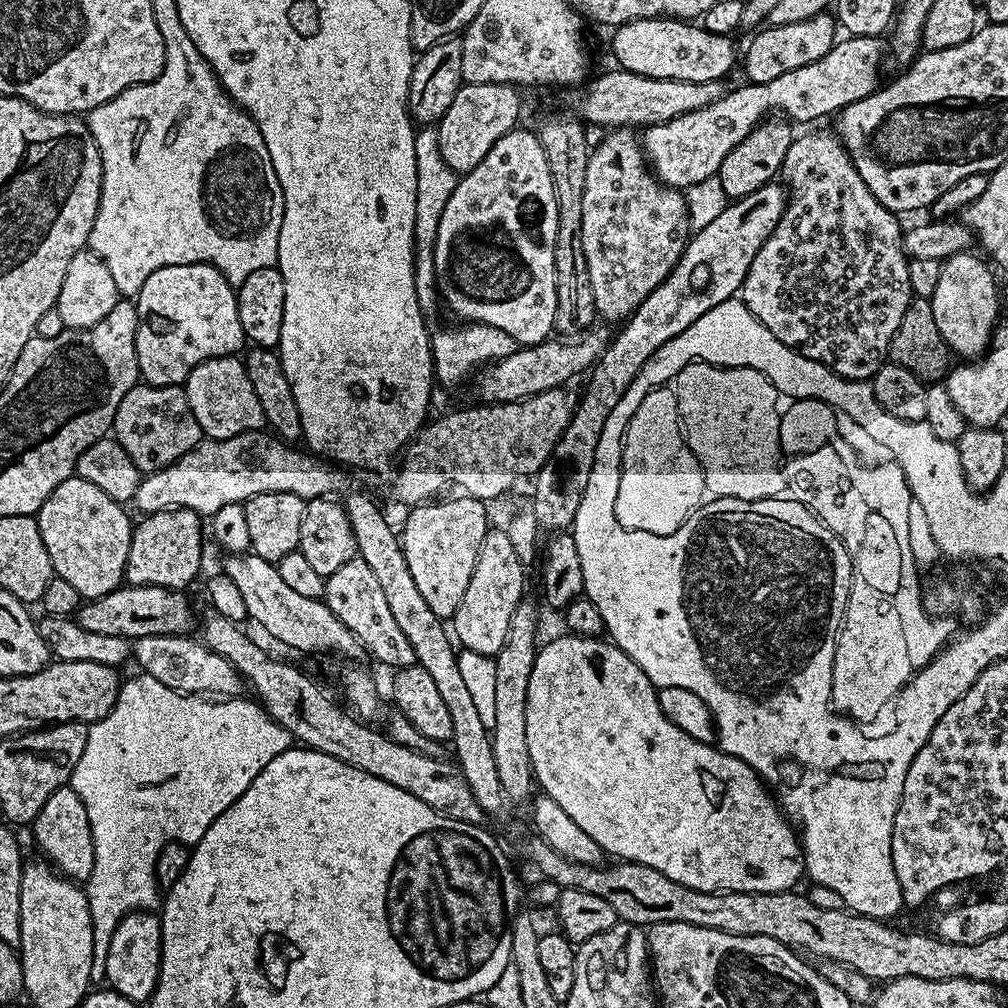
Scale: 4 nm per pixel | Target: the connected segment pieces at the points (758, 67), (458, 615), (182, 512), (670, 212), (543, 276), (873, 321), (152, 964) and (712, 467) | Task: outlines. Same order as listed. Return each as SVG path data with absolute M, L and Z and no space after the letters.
M828 12L818 14L809 20L791 22L789 25L780 25L777 28L764 26L751 37L748 49L742 52L742 68L751 83L770 82L781 74L790 74L790 70L809 66L818 62L832 45L838 40L838 24Z
M489 527L486 538L482 538L482 550L478 550L478 562L474 562L470 586L466 586L466 595L450 621L451 631L461 649L493 658L498 650L502 650L502 642L506 642L506 634L510 630L510 620L514 618L514 610L526 596L524 572L526 566L514 554L513 543L505 529Z
M168 508L165 512L145 515L143 519L132 530L125 581L138 586L187 589L187 584L199 574L200 559L204 556L206 532L200 529L200 513L192 512L189 508Z
M614 127L607 133L607 136L600 145L593 147L588 153L586 162L586 191L582 194L582 254L586 254L586 270L590 270L590 290L594 290L594 306L597 317L608 320L623 322L632 315L632 311L647 298L652 291L659 286L663 280L674 270L674 266L680 260L684 252L684 245L690 235L688 223L688 204L684 200L684 192L670 188L667 184L656 179L656 173L646 163L644 145L641 137L636 136L631 127Z
M517 126L512 131L507 132L474 166L474 170L463 173L457 179L454 194L450 194L450 202L446 202L446 210L442 210L442 219L438 222L438 234L434 242L434 270L436 271L436 286L439 295L442 297L442 304L449 308L454 315L460 316L461 321L474 324L485 324L494 326L498 330L506 330L516 339L517 345L527 346L530 344L541 344L543 340L549 339L553 335L556 323L554 314L556 313L556 303L558 294L556 293L556 275L554 274L554 250L556 249L556 239L558 238L558 202L556 201L556 191L554 190L554 178L550 174L550 162L546 162L546 150L542 150L542 142L535 131L527 132L523 126Z
M832 130L808 132L805 136L797 135L793 139L790 150L786 150L786 158L783 166L780 167L778 176L790 193L788 205L778 226L774 226L774 234L770 234L770 238L766 238L766 242L762 242L762 250L758 250L758 254L754 254L754 262L750 262L750 270L746 274L742 289L744 304L750 310L750 314L754 314L754 318L758 318L758 322L762 322L762 326L766 326L766 330L770 330L770 334L774 334L774 338L778 338L778 342L790 346L798 354L802 354L814 362L825 364L831 372L837 372L848 380L871 381L872 377L876 375L876 371L889 359L888 347L892 336L901 325L902 317L906 315L906 310L914 298L908 269L910 258L904 252L904 232L902 227L900 228L899 222L896 221L899 220L897 213L882 206L882 202L878 202L878 198L874 198L874 194L870 194L866 182L862 182L862 174L858 174L858 170L854 166L851 154L840 141L840 137Z
M151 911L132 912L120 920L111 936L109 953L104 967L107 985L123 997L139 1004L151 999L157 986L161 962L161 926L160 919Z
M692 361L682 369L674 381L674 391L676 393L676 401L678 402L681 427L685 432L685 440L690 446L692 453L698 458L699 464L703 467L705 491L713 497L743 497L754 498L760 494L772 494L778 492L782 488L782 476L780 474L772 474L774 472L774 444L776 439L780 437L780 405L777 400L780 394L775 386L760 371L756 371L750 367L738 368L722 368L715 364L702 363L700 361Z

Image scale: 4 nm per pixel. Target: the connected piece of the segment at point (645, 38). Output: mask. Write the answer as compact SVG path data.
M653 18L651 20L631 20L619 25L612 36L612 56L619 67L626 72L642 74L646 78L670 78L686 82L710 82L724 80L727 72L738 64L738 48L732 45L732 36L707 32L702 26L679 18Z

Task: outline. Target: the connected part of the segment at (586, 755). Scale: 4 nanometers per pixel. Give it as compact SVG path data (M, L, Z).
M571 634L563 635L558 637L557 640L550 641L545 648L543 645L537 651L534 670L530 674L530 690L526 698L526 746L530 746L532 774L535 783L539 787L540 784L544 787L541 788L543 795L554 798L554 802L558 802L558 806L562 806L562 810L566 810L566 814L570 814L570 818L574 818L574 822L578 822L578 826L582 826L582 830L586 830L586 834L590 834L590 838L594 838L594 842L598 842L598 846L603 848L609 857L619 858L621 861L632 860L635 864L645 864L662 874L666 874L666 878L674 878L674 882L682 882L682 886L690 886L694 890L706 890L707 892L787 892L795 889L797 887L796 883L800 879L802 880L802 873L796 868L796 864L802 856L800 841L797 833L790 827L789 821L782 815L773 793L762 783L760 775L750 766L746 766L746 762L742 762L730 754L721 752L719 747L698 742L694 738L690 738L690 734L686 734L686 730L678 730L678 726L674 726L674 722L670 722L670 718L666 718L666 714L662 714L662 706L658 706L658 698L656 697L657 689L648 681L642 669L621 648L617 648L615 644L604 638L574 636Z

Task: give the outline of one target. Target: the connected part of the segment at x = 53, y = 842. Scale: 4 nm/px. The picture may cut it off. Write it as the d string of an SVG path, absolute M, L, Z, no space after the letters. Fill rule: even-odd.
M70 786L54 790L46 798L46 806L30 825L32 836L40 847L39 855L47 863L73 882L86 882L94 870L94 842L90 830L90 818L86 818L86 806L82 798Z

